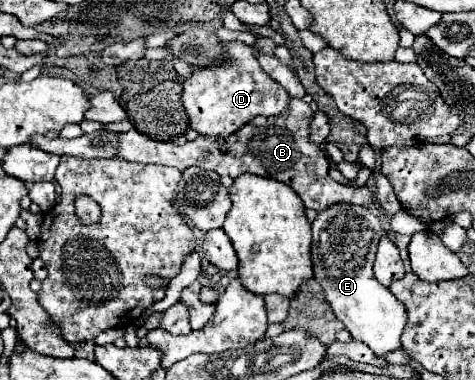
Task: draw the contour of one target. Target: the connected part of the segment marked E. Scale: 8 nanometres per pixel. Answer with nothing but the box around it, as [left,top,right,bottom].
[312,205,408,357]

